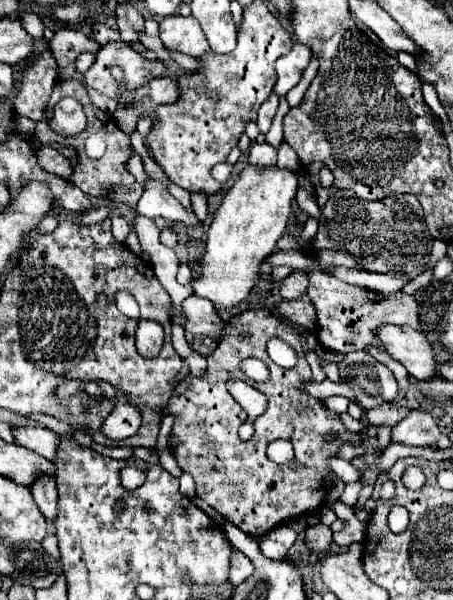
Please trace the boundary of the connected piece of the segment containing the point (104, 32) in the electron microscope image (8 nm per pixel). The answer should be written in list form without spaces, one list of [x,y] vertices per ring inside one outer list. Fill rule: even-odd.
[[[95,21],[92,24],[94,40],[100,46],[105,46],[109,42],[119,40],[119,32],[116,29],[108,27],[103,21]]]

